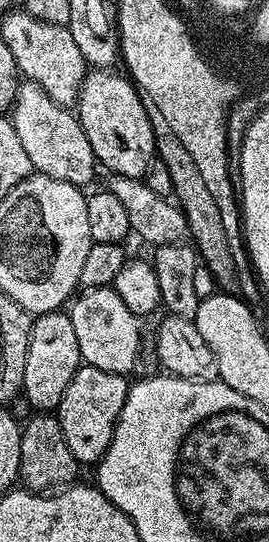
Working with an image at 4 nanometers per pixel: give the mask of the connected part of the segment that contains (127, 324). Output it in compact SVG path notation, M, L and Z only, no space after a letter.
M95 286L81 293L76 295L75 301L72 303L72 306L74 305L73 310L70 309L68 311L68 316L71 320L71 324L75 324L75 336L79 339L79 352L81 353L82 363L87 366L94 366L95 368L103 368L103 372L115 372L116 374L123 374L126 376L132 375L133 365L137 362L137 353L141 350L141 326L137 323L140 322L138 315L133 314L131 308L127 308L127 304L123 304L123 300L119 300L119 296L113 291L112 286Z

